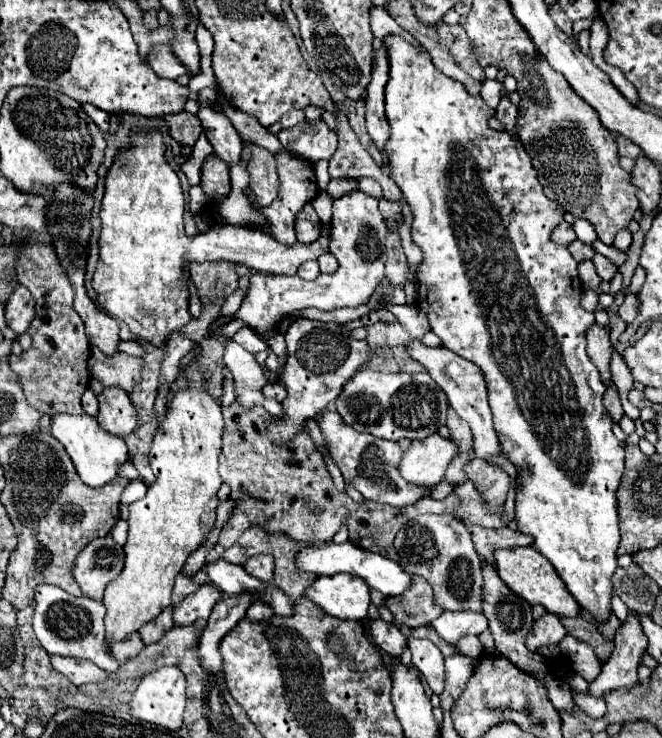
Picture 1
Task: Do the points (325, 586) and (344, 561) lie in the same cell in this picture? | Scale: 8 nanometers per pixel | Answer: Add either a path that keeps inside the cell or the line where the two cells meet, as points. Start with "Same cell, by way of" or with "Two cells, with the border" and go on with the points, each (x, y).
Two cells, with the border (318, 577), (333, 577), (335, 574), (342, 573), (352, 574), (362, 578), (370, 589)

